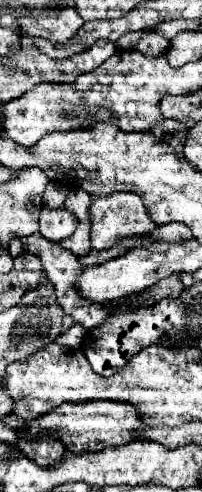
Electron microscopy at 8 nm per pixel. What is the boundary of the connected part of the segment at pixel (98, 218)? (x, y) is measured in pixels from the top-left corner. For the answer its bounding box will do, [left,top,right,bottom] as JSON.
[88,192,152,250]

